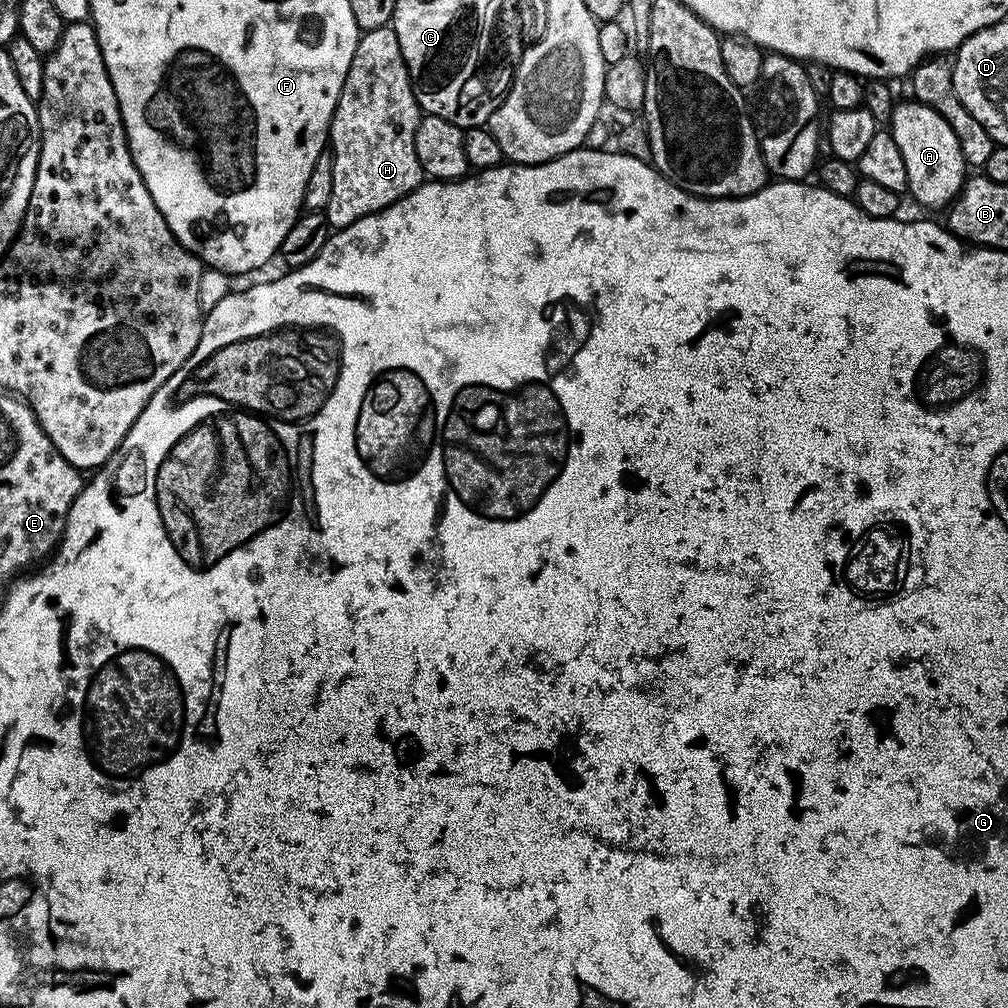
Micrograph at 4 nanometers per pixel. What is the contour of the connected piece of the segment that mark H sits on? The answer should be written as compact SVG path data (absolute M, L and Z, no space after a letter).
M391 26L364 32L354 50L354 62L350 62L338 106L332 115L332 127L328 129L334 187L330 190L326 215L333 229L345 228L358 222L358 218L389 208L393 202L414 191L425 179L418 162L418 150L414 150L414 134L418 134L421 115L410 74L402 58L402 46L398 46L398 34L394 34Z

